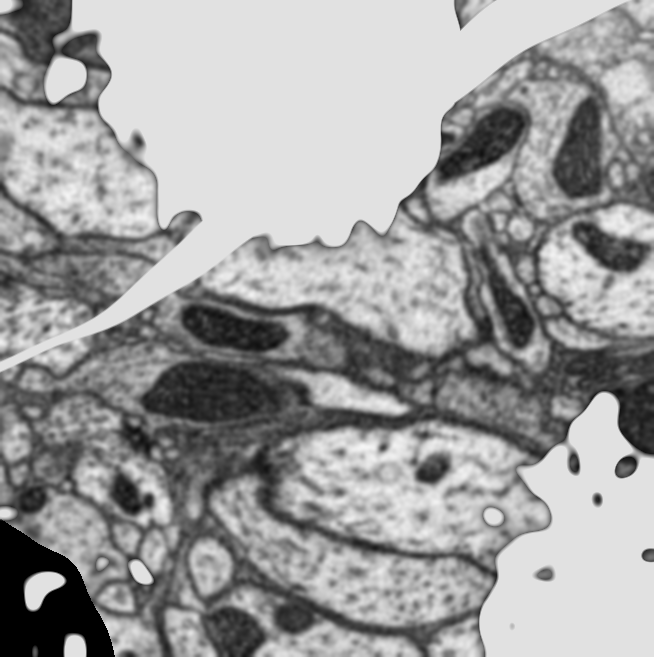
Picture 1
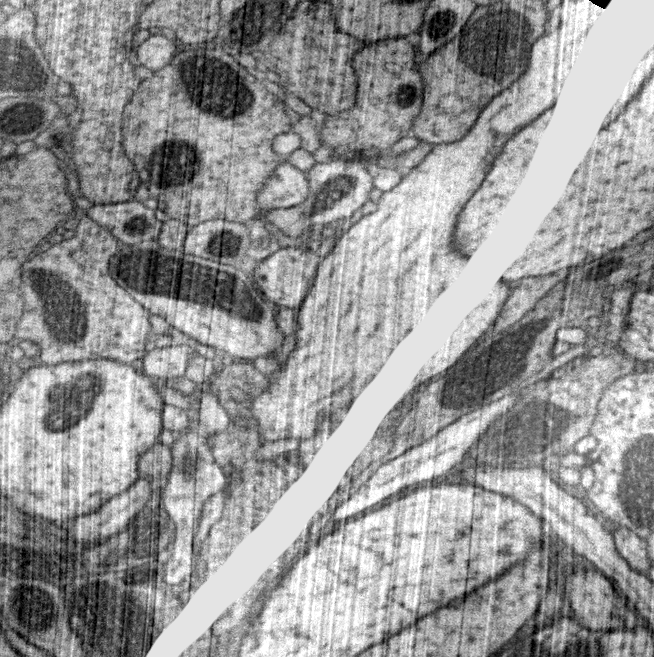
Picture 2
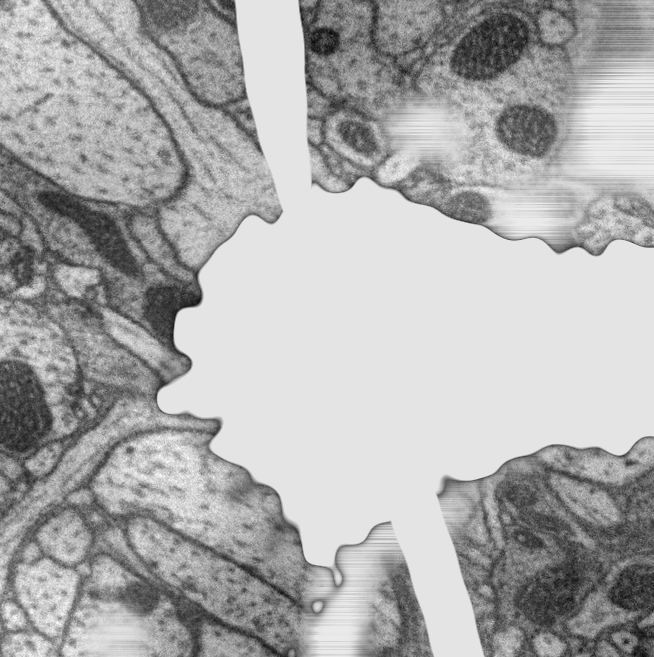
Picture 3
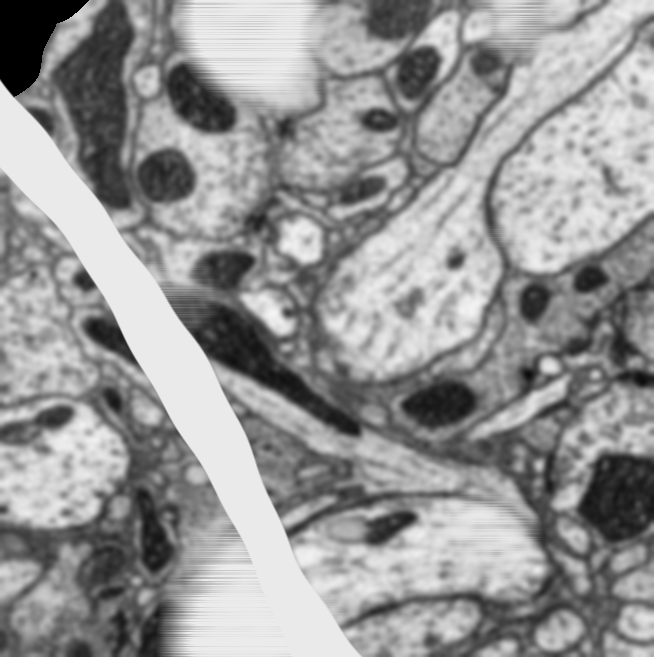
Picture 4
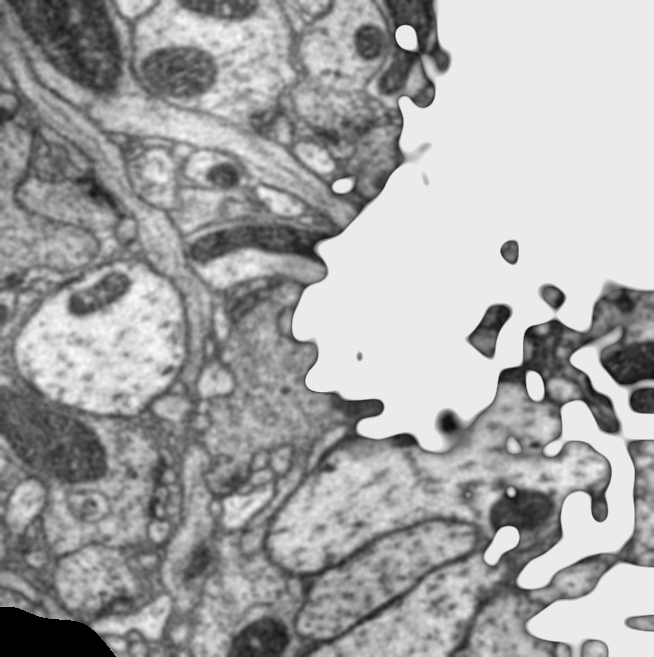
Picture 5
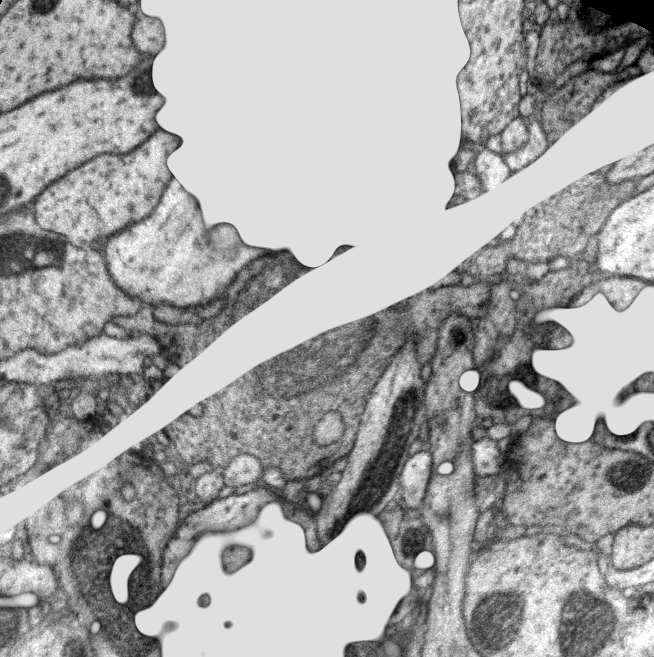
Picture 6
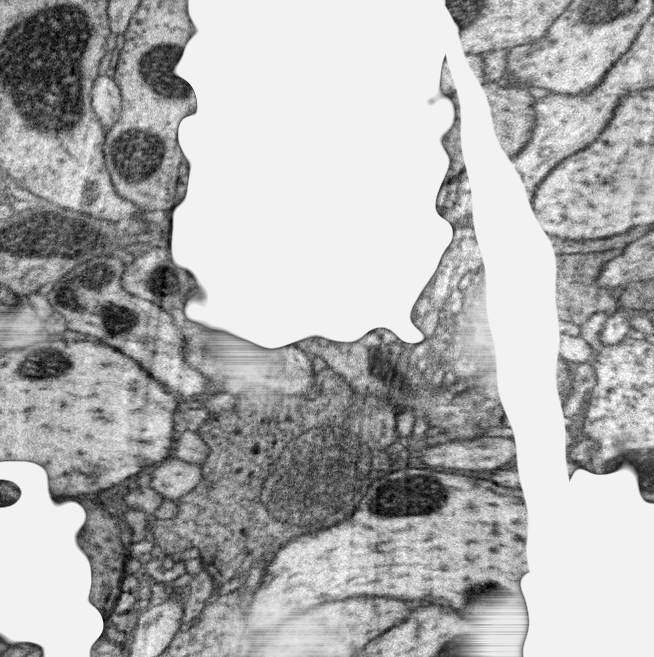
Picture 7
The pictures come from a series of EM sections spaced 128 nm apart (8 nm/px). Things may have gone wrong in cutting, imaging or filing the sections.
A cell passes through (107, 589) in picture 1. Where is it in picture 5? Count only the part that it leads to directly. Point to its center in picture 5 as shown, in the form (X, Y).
(648, 525)

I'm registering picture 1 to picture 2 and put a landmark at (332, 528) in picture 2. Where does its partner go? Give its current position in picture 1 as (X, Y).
(435, 424)

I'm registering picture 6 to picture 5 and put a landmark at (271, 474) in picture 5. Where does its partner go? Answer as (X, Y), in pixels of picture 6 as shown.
(174, 352)

